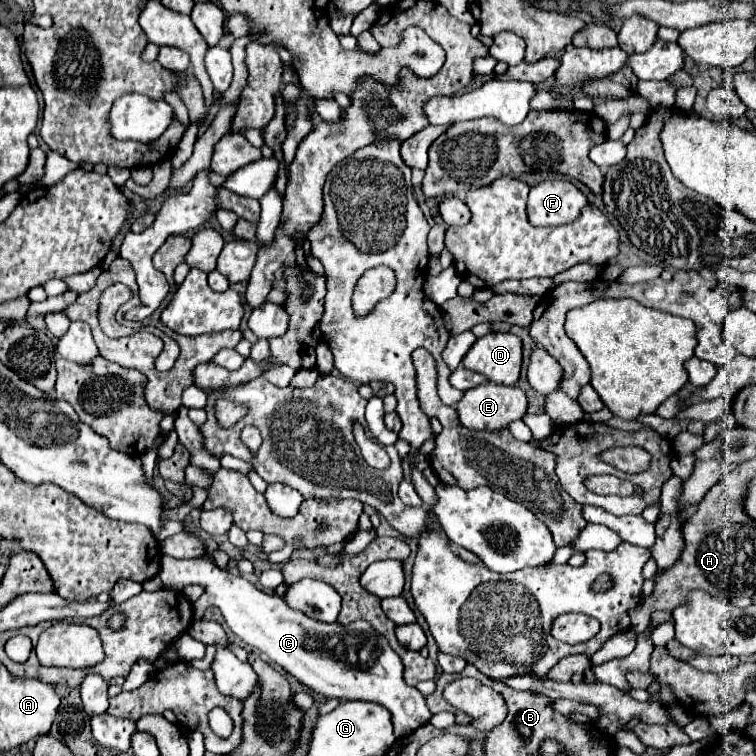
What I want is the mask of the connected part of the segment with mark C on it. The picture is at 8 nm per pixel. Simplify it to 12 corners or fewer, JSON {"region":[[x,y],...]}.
{"region":[[162,556],[164,588],[200,584],[244,644],[314,694],[370,700],[396,738],[430,720],[368,622],[308,618],[208,556]]}

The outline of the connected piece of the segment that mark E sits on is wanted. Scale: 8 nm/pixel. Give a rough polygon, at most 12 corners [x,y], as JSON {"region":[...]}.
{"region":[[480,384],[458,402],[470,430],[500,430],[526,412],[518,386]]}

